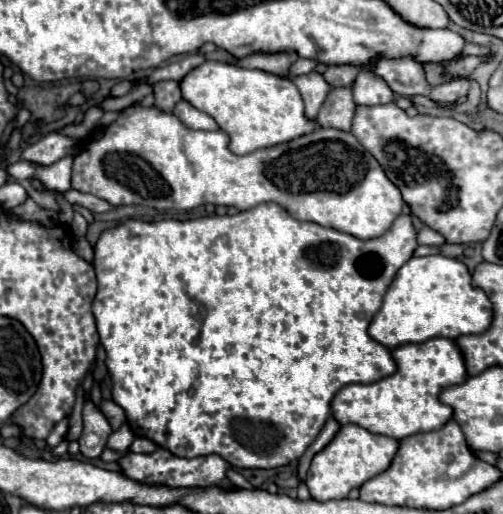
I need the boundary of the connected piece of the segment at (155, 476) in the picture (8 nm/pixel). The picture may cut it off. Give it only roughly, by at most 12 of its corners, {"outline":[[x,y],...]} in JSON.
{"outline":[[129,453],[123,473],[169,487],[231,485],[219,455]]}

